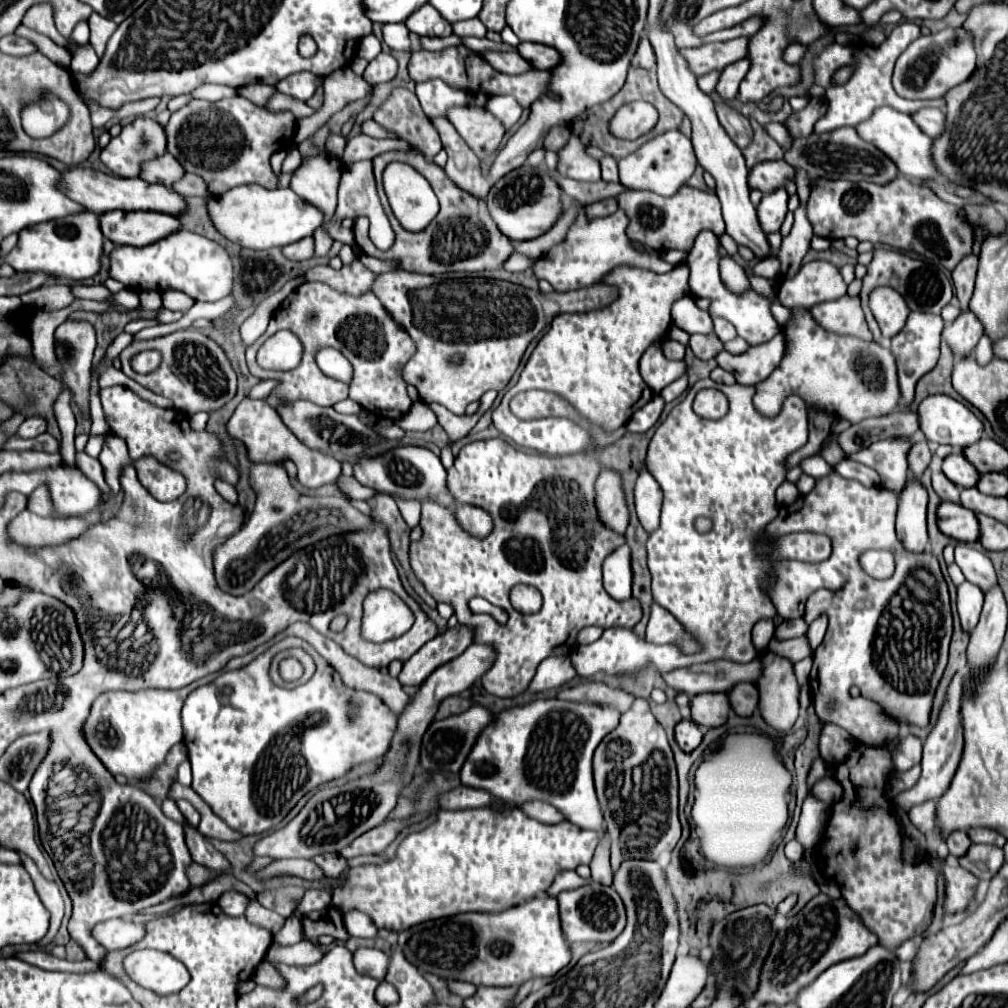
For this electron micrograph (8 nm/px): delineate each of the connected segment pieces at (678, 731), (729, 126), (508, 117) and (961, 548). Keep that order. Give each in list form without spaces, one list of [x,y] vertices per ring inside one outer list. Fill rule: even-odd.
[[[681,720],[675,726],[675,738],[683,752],[693,752],[701,744],[703,732],[699,730],[699,726],[693,720]]]
[[[715,102],[715,110],[719,116],[721,126],[729,134],[729,138],[743,150],[753,140],[753,128],[749,124],[749,118],[745,118],[741,112],[737,112],[733,106],[725,102]]]
[[[491,96],[485,106],[489,108],[489,112],[493,112],[497,118],[503,120],[505,128],[511,128],[521,118],[523,112],[523,108],[513,96]]]
[[[959,542],[955,546],[955,562],[963,570],[965,578],[977,584],[981,590],[989,590],[989,586],[997,580],[991,560],[983,552],[971,548],[965,542]]]

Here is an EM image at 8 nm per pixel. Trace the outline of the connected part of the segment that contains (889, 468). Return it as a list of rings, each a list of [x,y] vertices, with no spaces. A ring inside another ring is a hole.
[[[885,438],[879,440],[865,450],[851,454],[851,460],[857,460],[869,468],[873,468],[881,476],[881,484],[897,494],[903,490],[909,470],[907,470],[907,454],[911,450],[911,438]]]

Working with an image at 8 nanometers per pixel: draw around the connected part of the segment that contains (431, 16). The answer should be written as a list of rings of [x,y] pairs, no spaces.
[[[431,4],[421,6],[421,10],[409,16],[405,20],[405,26],[409,28],[409,32],[415,32],[419,36],[439,36],[441,38],[441,36],[453,34],[451,24],[445,18],[441,18],[441,14]]]

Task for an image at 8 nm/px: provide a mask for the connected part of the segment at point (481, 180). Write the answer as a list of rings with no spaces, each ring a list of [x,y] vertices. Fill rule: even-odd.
[[[437,116],[431,122],[437,128],[443,148],[449,154],[445,174],[451,178],[451,182],[455,182],[455,186],[483,200],[491,188],[491,182],[479,172],[479,158],[473,154],[473,150],[469,150],[465,140],[457,134],[447,118]]]

